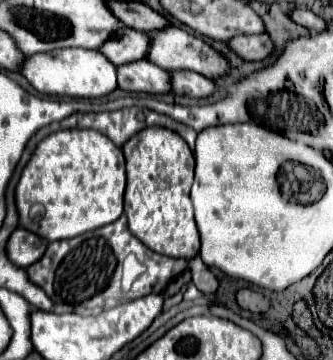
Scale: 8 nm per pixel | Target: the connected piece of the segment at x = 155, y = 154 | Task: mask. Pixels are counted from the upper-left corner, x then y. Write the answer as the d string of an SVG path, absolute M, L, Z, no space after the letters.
M159 126L141 130L123 146L127 162L127 188L125 188L125 216L129 230L153 252L191 260L201 246L195 212L189 198L195 170L195 156L185 146L185 140Z

